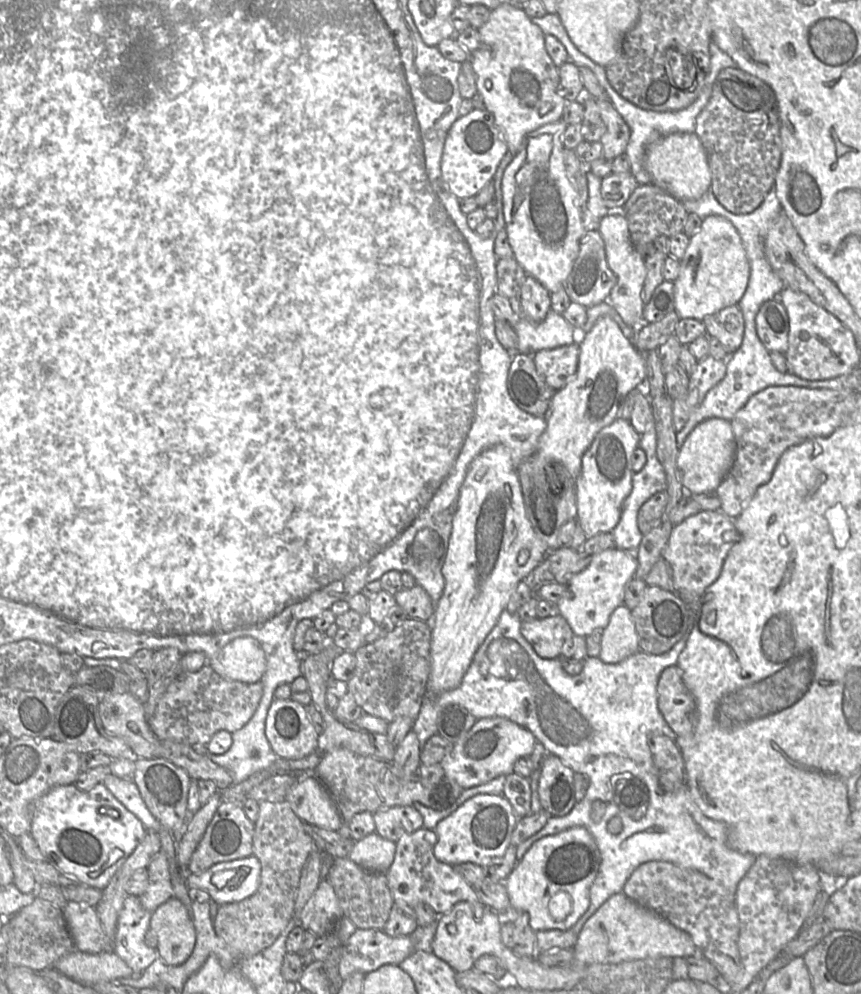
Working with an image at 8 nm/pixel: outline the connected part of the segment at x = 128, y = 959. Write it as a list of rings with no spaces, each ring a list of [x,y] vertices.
[[[128,895],[118,914],[113,952],[131,968],[134,974],[142,973],[157,959],[155,948],[145,943],[152,914],[141,905],[137,895]]]

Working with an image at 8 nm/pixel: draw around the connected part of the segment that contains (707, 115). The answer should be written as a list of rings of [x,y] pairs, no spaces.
[[[731,67],[718,73],[709,101],[696,119],[695,134],[708,155],[710,190],[730,212],[753,212],[774,185],[782,153],[780,123],[774,106],[775,97],[767,83]]]

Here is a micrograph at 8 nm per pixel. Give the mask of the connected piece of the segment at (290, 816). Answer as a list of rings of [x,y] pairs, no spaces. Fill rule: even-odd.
[[[287,801],[259,802],[259,816],[254,824],[253,855],[259,859],[261,864],[260,885],[252,896],[239,902],[221,905],[213,920],[216,935],[224,942],[233,958],[238,962],[269,948],[294,917],[301,871],[307,858],[316,848],[314,840],[304,829],[303,821]]]

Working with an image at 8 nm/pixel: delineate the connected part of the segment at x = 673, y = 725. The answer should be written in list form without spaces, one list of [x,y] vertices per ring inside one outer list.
[[[677,665],[665,668],[657,682],[658,709],[674,733],[692,736],[697,723],[697,705],[685,686]]]

